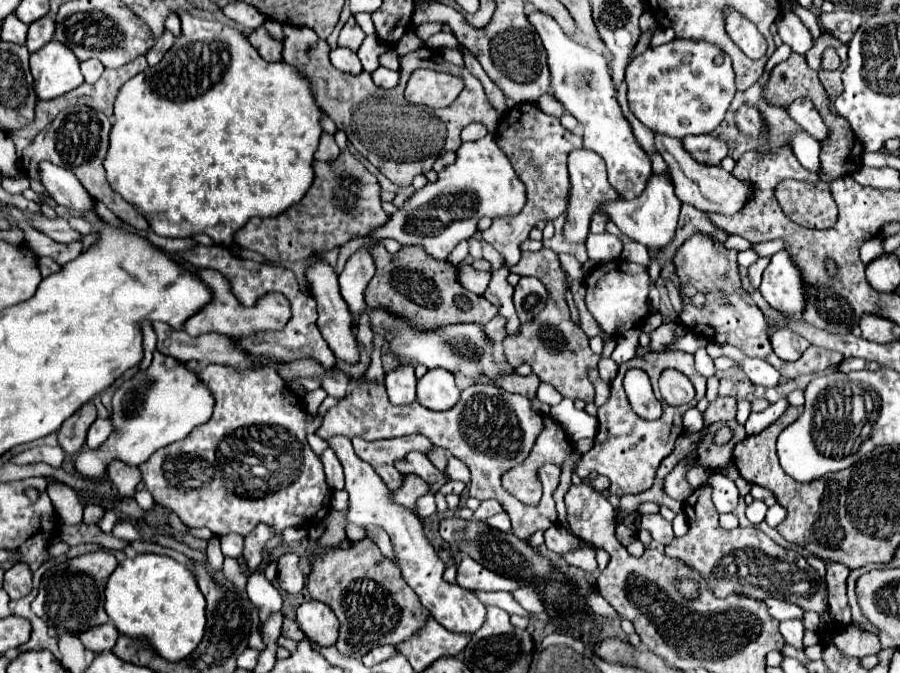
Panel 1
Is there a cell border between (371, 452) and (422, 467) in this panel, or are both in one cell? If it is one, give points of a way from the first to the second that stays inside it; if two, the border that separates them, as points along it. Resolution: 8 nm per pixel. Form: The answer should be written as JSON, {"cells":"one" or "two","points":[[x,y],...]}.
{"cells":"two","points":[[407,476],[396,469],[395,463],[405,459],[412,451],[418,451],[427,455]]}

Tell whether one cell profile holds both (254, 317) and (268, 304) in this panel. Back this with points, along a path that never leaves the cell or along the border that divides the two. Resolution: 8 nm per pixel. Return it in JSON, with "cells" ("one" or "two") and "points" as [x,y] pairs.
{"cells":"one","points":[[260,312]]}

